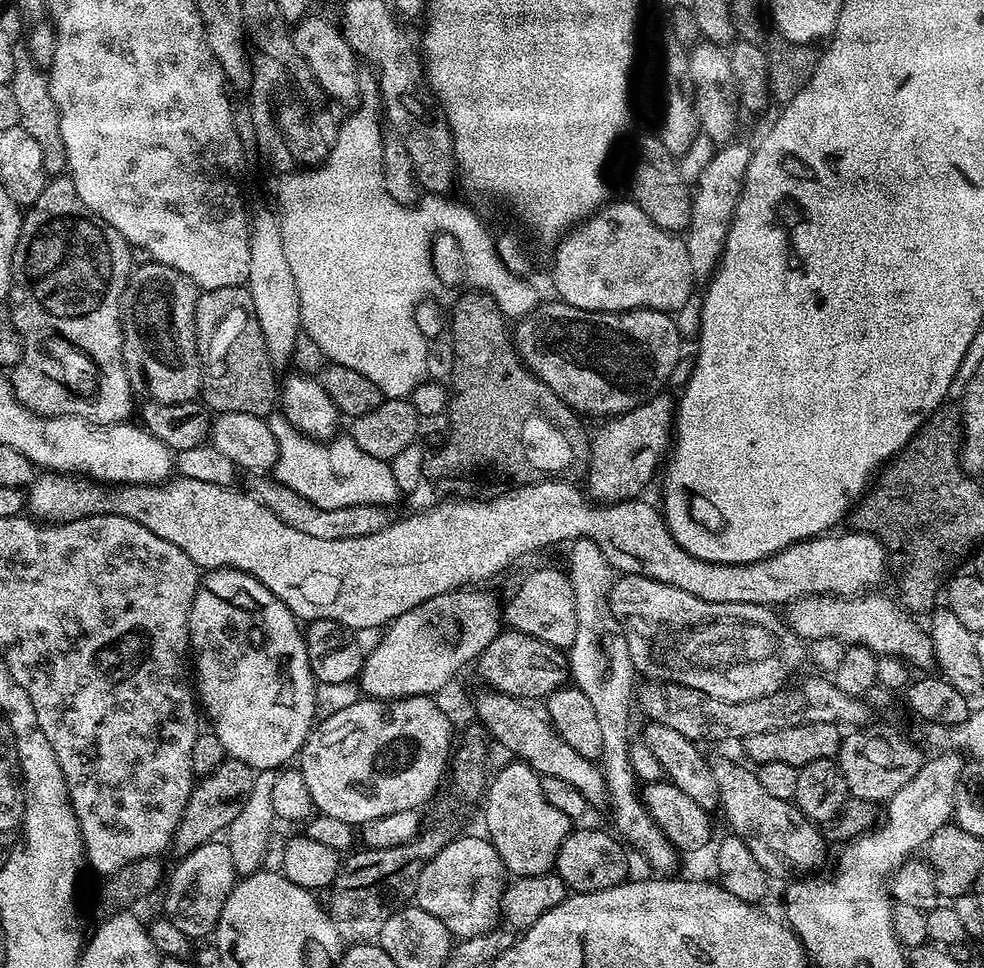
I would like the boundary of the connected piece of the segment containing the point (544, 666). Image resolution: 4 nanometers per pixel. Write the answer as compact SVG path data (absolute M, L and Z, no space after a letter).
M501 631L499 636L482 650L482 654L474 661L474 669L488 683L493 692L519 698L528 696L547 697L549 693L561 687L560 668L562 672L562 656L555 648L538 638L530 638L521 632Z

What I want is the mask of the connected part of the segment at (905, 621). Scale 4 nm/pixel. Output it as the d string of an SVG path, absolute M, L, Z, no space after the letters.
M882 592L863 593L853 597L808 596L806 599L796 600L786 610L788 626L803 640L815 642L822 637L836 637L849 645L865 645L878 656L894 656L913 667L931 667L935 661L931 635L910 619L911 615L893 597L890 599L882 595Z

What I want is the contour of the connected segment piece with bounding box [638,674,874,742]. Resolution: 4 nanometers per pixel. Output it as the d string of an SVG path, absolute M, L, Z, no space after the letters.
M820 674L815 675L806 677L797 688L785 686L779 692L746 702L722 702L718 698L702 694L702 690L690 690L681 684L648 682L645 683L644 689L639 689L638 708L640 704L649 721L678 730L679 734L684 734L686 738L695 742L743 742L754 734L766 734L770 730L782 730L799 724L864 726L873 719L873 709L869 708L861 697L848 696L842 690L838 690L838 686L831 679Z

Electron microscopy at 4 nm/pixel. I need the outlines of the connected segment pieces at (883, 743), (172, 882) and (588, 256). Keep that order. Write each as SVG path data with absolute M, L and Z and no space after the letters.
M869 723L859 730L843 737L840 742L840 755L838 763L842 770L842 778L846 778L849 797L857 800L871 800L873 802L886 802L914 774L918 774L922 763L922 752L911 739L907 740L900 732L895 732L888 724Z
M209 842L198 846L176 865L166 880L166 917L182 930L182 934L191 938L215 933L222 906L226 906L226 898L238 879L230 850L224 842Z
M631 199L614 200L605 203L603 208L597 208L587 220L579 221L555 245L552 284L560 295L557 297L584 314L625 312L631 308L653 308L676 314L679 308L687 306L688 299L692 296L694 277L687 243L677 233L659 228Z

